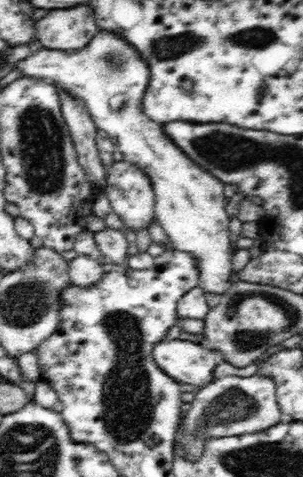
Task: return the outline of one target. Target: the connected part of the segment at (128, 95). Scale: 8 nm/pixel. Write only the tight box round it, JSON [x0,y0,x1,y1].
[16,30,240,294]

